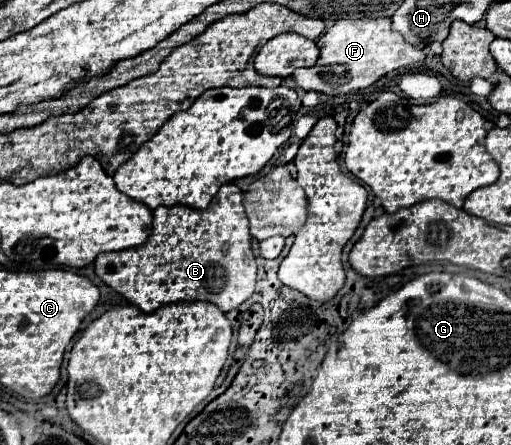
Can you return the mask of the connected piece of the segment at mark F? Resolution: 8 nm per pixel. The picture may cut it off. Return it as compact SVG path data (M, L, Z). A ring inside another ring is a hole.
M339 19L327 29L327 45L321 47L321 55L313 67L301 67L293 71L293 81L305 91L317 91L327 95L353 93L371 87L379 77L389 71L407 67L415 61L415 49L403 41L403 37L391 31L389 19Z

